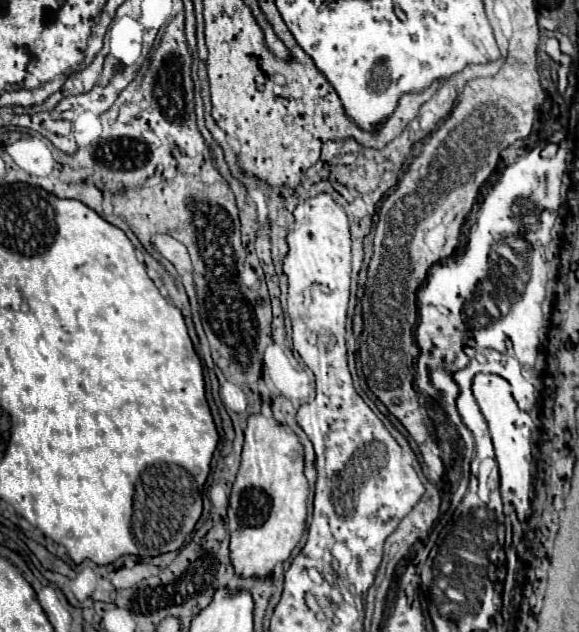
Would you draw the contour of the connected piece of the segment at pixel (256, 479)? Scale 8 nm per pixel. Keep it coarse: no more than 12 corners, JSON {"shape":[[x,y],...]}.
{"shape":[[250,415],[230,561],[270,577],[306,529],[304,449]]}

